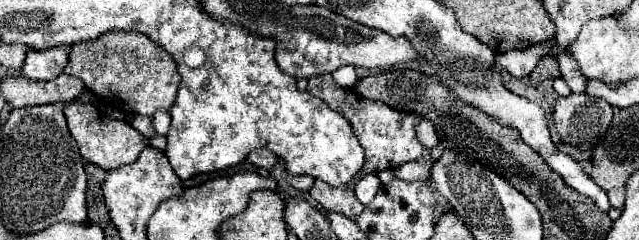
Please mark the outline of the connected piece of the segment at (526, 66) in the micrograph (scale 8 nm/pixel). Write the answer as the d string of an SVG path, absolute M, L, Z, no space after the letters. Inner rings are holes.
M545 40L541 44L533 44L525 50L509 50L509 52L497 54L495 64L497 64L497 68L505 68L515 78L523 78L533 72L533 68L545 54L551 52L551 46L553 46L553 40Z

